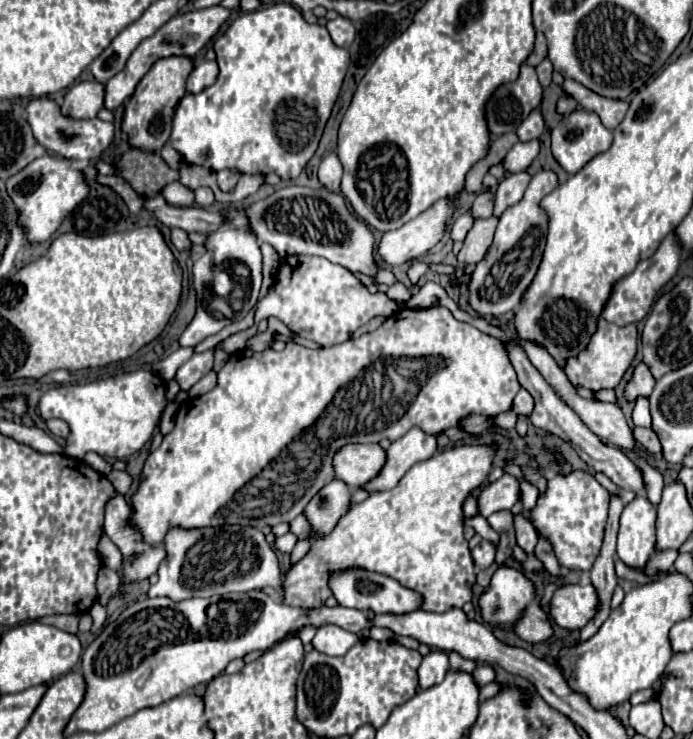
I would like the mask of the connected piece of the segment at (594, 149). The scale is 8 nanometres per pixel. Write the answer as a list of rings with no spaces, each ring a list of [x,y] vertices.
[[[574,110],[552,130],[552,154],[568,174],[576,174],[610,144],[612,132],[588,110]]]

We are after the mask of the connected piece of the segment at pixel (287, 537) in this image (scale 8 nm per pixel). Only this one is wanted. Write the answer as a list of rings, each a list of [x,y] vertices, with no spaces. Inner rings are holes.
[[[288,532],[288,534],[284,534],[284,536],[278,536],[278,538],[276,538],[274,548],[276,548],[278,552],[286,552],[286,554],[290,554],[296,542],[298,542],[298,538],[296,538],[292,532]]]

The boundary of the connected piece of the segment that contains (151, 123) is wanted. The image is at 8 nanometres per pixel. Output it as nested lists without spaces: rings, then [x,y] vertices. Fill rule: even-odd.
[[[164,58],[148,70],[148,74],[136,86],[136,92],[128,98],[122,118],[122,134],[128,136],[128,144],[132,148],[144,152],[158,152],[170,138],[170,124],[174,116],[174,108],[186,92],[186,78],[192,70],[190,58]]]

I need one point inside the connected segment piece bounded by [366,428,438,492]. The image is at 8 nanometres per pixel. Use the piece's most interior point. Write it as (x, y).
(416, 445)

